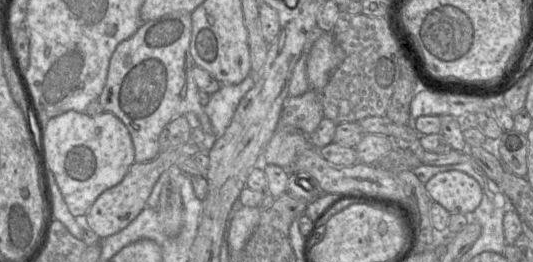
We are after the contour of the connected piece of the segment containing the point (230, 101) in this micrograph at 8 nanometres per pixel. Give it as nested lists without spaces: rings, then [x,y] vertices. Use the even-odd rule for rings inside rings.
[[[249,75],[239,84],[221,85],[207,105],[206,115],[211,120],[215,136],[221,136],[232,121],[234,113],[245,94],[254,86],[256,77]]]

